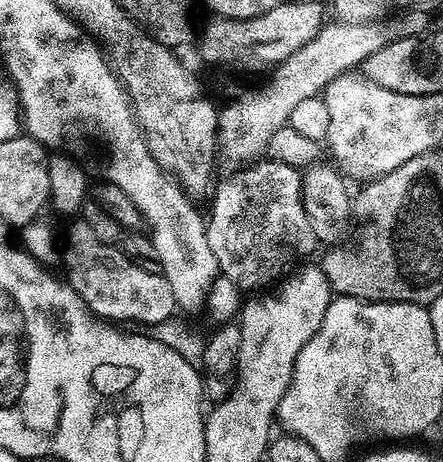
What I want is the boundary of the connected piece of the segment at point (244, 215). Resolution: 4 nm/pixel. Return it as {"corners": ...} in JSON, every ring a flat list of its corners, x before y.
{"corners":[[261,159,232,172,236,173,230,174,220,185,220,213,207,214,206,239,210,243,210,251,214,251,214,259,218,259,219,276,230,279,240,291,260,291,279,282,293,266,308,259,303,257,315,251,317,230,306,215,300,186,302,173,297,166,275,159]]}

